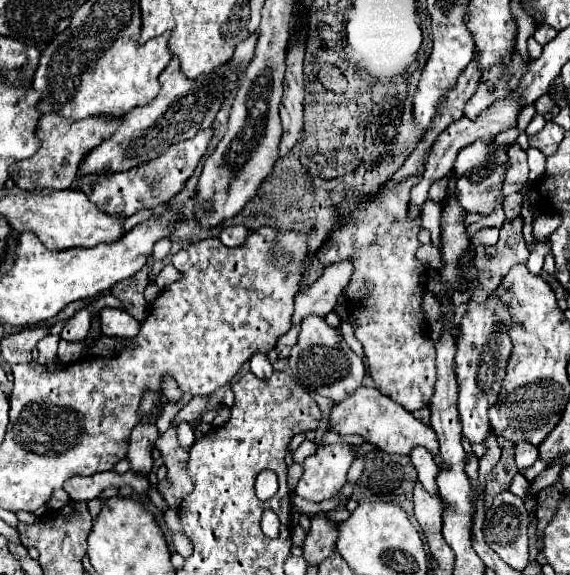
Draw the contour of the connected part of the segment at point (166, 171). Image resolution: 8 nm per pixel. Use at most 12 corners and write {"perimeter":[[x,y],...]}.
{"perimeter":[[212,129],[162,157],[76,183],[100,211],[130,217],[180,193]]}

